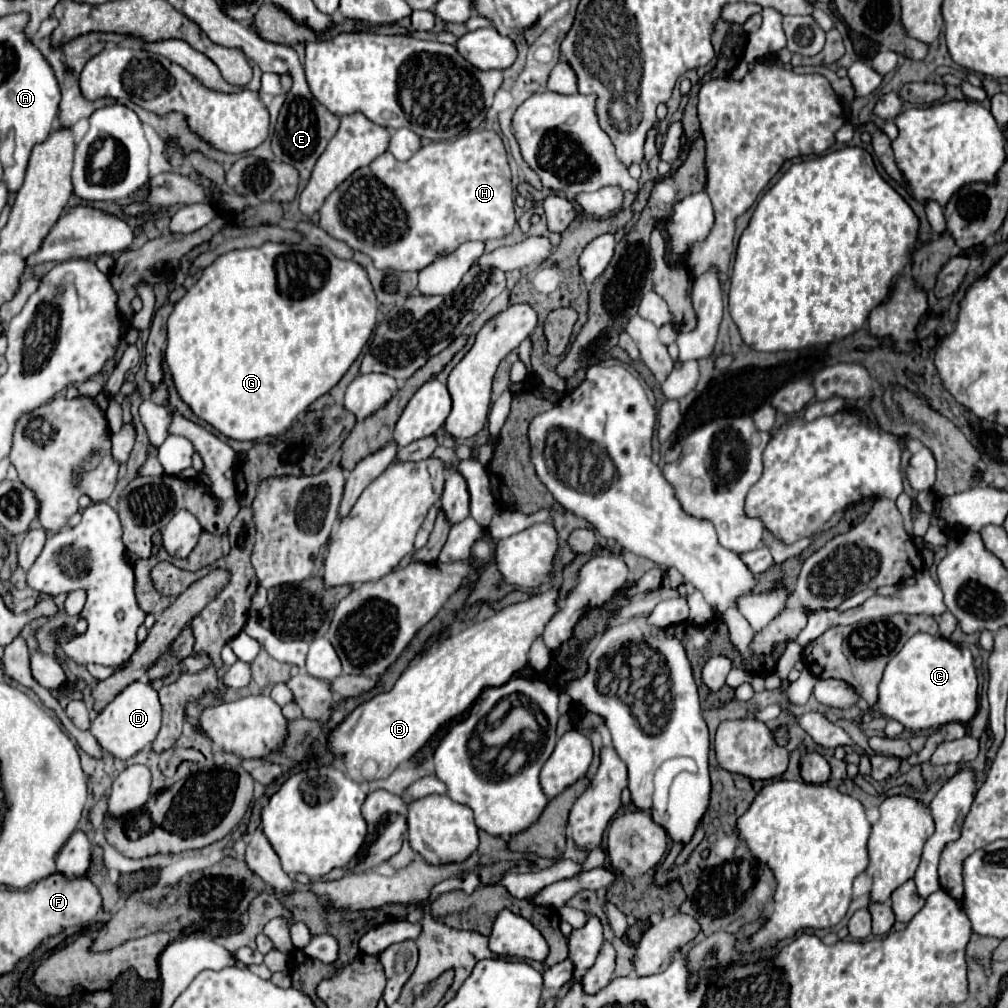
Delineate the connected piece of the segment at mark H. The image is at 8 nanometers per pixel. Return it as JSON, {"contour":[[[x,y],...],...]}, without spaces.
{"contour":[[[473,130],[453,142],[431,142],[413,158],[399,162],[391,152],[383,152],[369,166],[355,170],[319,210],[319,226],[349,248],[367,254],[379,270],[423,270],[437,256],[455,252],[467,240],[503,238],[513,230],[513,184],[507,164],[507,150],[495,130]]]}

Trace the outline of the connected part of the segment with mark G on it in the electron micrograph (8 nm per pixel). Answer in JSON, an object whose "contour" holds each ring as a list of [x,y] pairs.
{"contour":[[[307,242],[273,244],[221,254],[175,304],[167,320],[165,362],[193,414],[233,440],[277,437],[319,396],[327,394],[373,334],[379,304],[365,268]]]}

